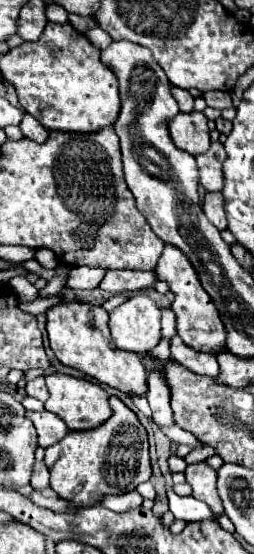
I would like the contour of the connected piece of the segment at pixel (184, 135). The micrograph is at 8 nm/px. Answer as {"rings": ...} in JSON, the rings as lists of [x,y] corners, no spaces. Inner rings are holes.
{"rings":[[[178,112],[170,120],[170,138],[180,150],[186,150],[190,154],[200,154],[210,148],[210,130],[208,130],[208,118],[202,112]]]}

